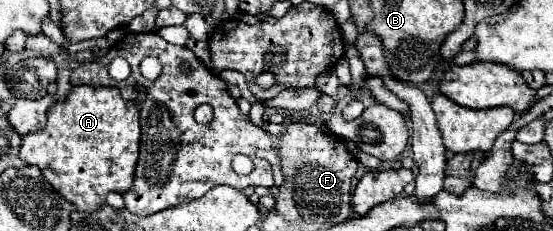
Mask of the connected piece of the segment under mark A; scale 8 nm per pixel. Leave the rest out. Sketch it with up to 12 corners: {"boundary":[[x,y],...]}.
{"boundary":[[73,86],[21,158],[81,212],[127,192],[139,110]]}

